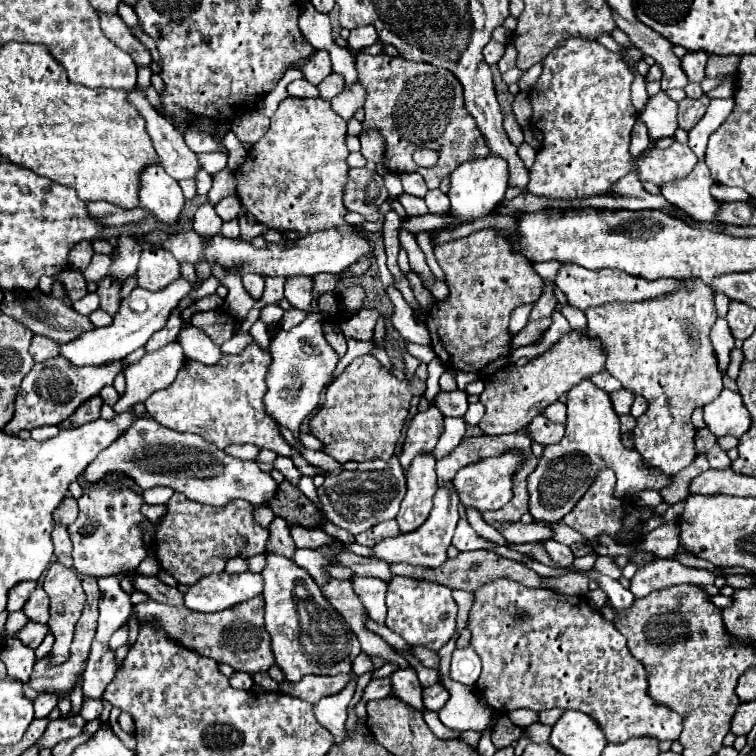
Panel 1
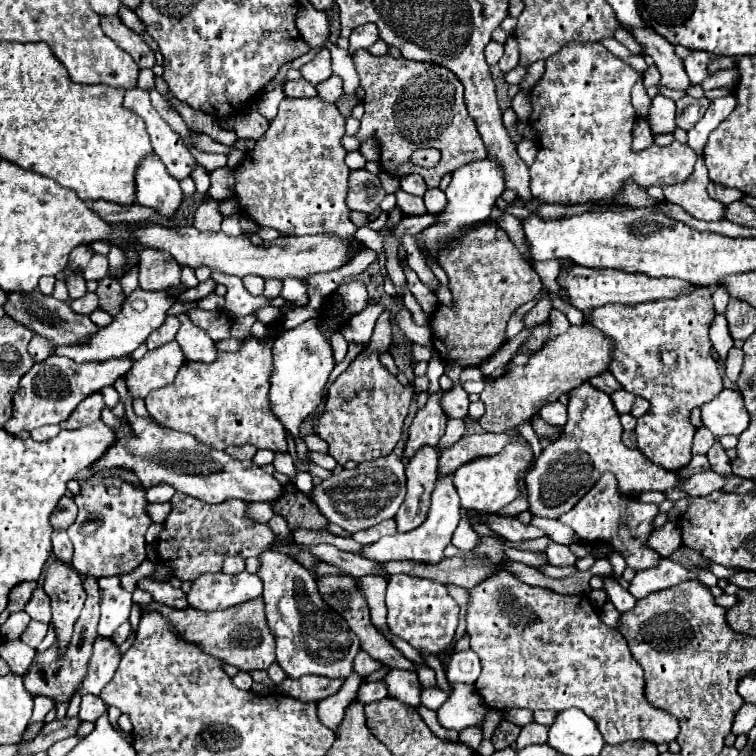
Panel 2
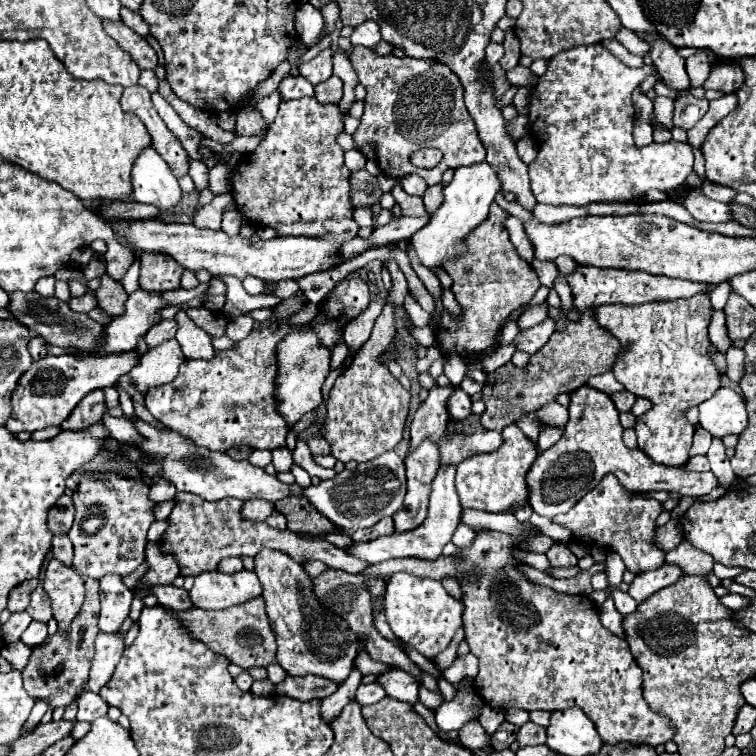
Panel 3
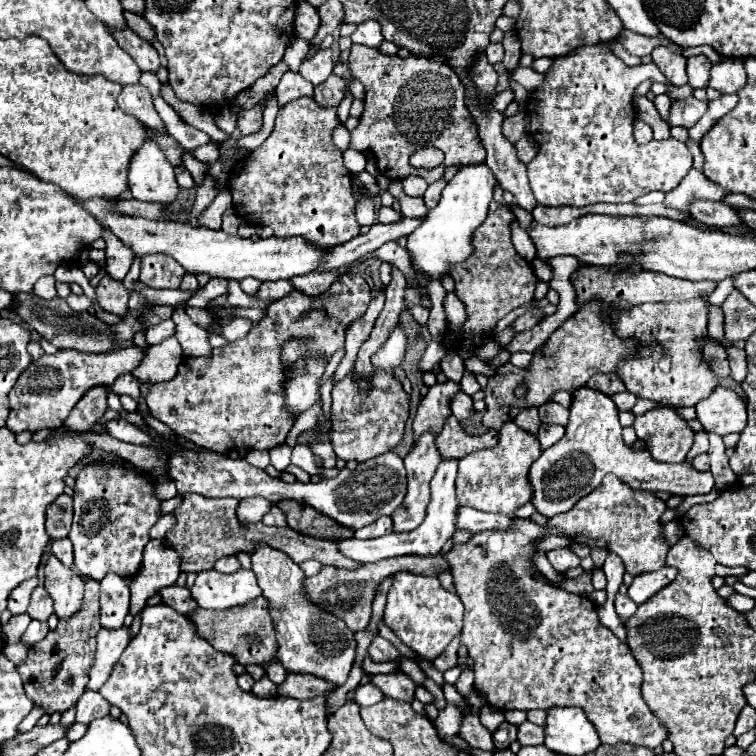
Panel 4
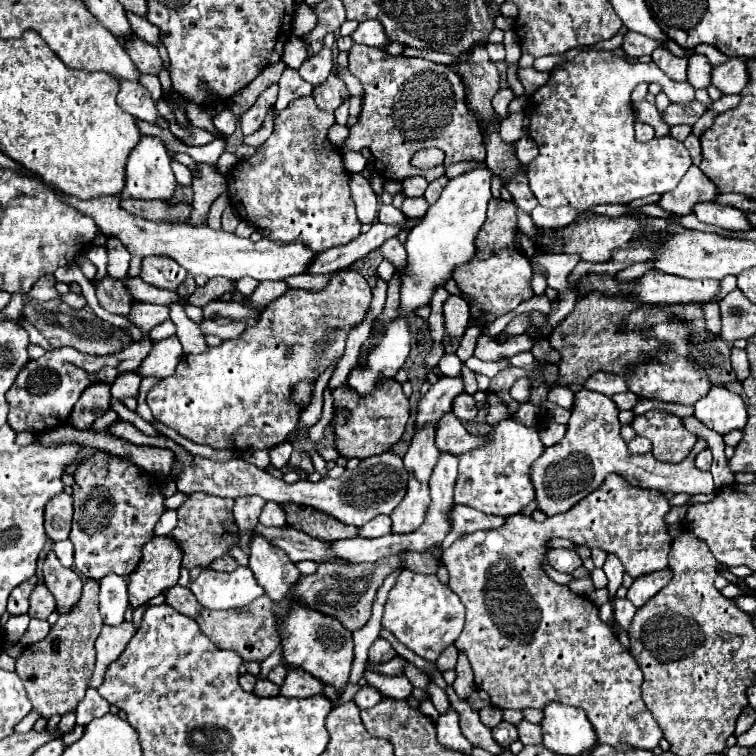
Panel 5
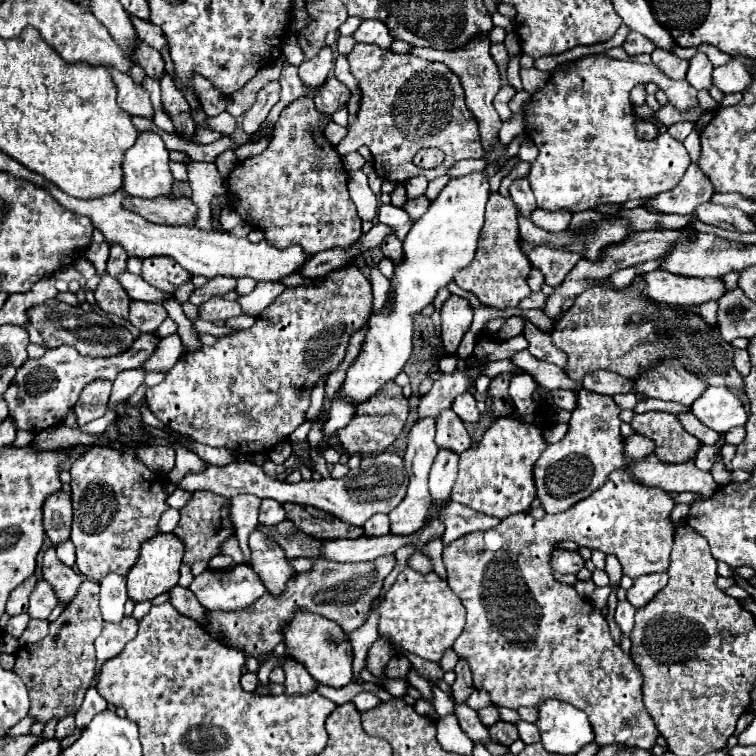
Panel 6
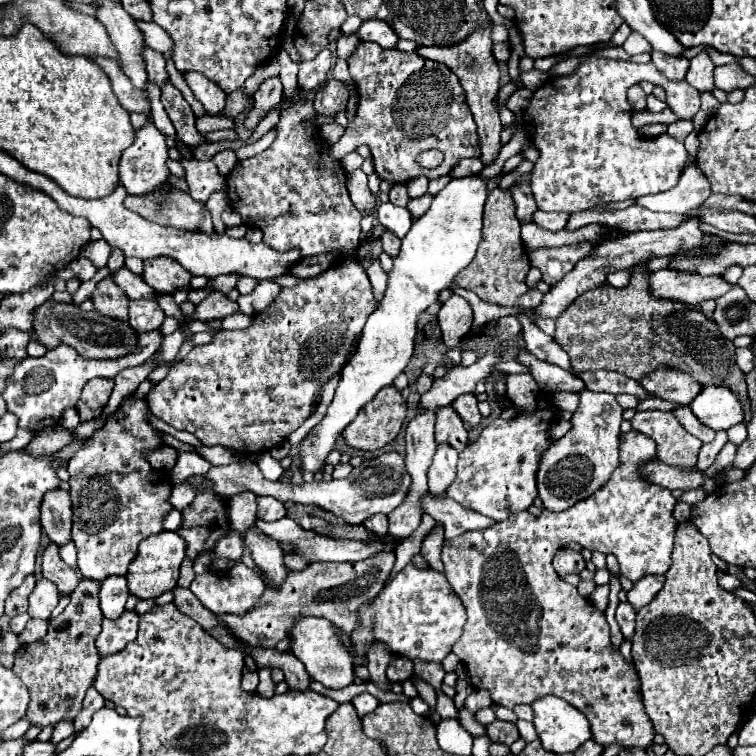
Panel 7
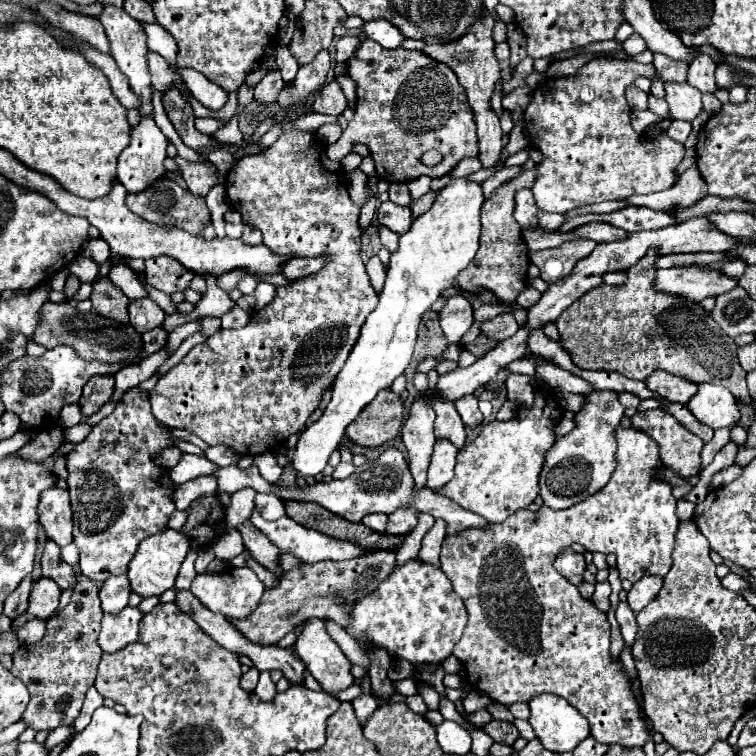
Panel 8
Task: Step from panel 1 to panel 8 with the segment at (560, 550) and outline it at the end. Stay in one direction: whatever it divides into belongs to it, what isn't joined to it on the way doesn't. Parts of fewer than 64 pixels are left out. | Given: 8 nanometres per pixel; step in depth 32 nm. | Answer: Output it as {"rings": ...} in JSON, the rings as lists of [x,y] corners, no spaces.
{"rings":[[[566,548],[564,552],[560,552],[560,556],[556,556],[554,560],[554,568],[562,574],[562,576],[574,576],[574,574],[582,574],[586,570],[586,562],[584,556]]]}

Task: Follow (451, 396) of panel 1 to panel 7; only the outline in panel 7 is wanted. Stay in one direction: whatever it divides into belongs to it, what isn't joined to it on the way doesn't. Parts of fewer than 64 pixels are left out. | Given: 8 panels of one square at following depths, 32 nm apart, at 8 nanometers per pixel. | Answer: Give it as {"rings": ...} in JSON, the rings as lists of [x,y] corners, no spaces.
{"rings":[[[468,394],[468,396],[458,396],[454,402],[452,402],[452,408],[456,410],[456,414],[462,418],[462,422],[470,424],[470,426],[476,426],[480,420],[482,420],[482,414],[478,410],[478,400],[474,394]]]}

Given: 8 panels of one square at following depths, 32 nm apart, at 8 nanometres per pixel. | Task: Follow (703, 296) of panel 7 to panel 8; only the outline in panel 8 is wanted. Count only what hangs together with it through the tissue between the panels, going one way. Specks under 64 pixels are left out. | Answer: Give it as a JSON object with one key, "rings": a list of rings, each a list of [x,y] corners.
{"rings":[[[698,266],[688,268],[662,268],[656,272],[654,288],[662,294],[678,296],[690,302],[702,302],[704,298],[720,296],[734,288],[738,282],[726,278],[722,272],[702,272]]]}

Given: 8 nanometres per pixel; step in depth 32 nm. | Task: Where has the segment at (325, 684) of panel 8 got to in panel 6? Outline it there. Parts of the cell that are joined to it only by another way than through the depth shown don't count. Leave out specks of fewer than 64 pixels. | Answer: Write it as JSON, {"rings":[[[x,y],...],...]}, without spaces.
{"rings":[[[296,612],[288,626],[284,626],[286,656],[302,664],[314,680],[332,688],[342,688],[352,682],[352,644],[348,634],[332,620],[310,612]]]}

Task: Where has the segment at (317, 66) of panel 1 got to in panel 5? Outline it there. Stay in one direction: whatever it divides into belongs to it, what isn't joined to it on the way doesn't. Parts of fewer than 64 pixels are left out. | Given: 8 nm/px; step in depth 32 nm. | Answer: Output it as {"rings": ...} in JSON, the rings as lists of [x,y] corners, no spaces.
{"rings":[[[322,48],[316,56],[310,56],[304,60],[304,70],[302,76],[306,82],[312,82],[314,86],[320,86],[332,72],[334,62],[332,62],[332,50]]]}

